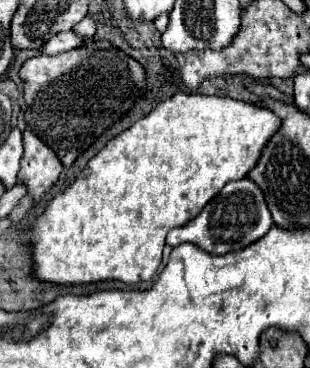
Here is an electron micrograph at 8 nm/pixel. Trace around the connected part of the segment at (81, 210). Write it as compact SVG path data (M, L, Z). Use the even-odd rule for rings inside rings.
M178 92L160 102L150 114L134 122L88 162L74 184L52 198L46 212L34 222L34 276L52 284L88 284L120 280L136 284L152 280L162 264L164 240L170 228L184 226L224 188L226 182L242 180L256 168L264 144L280 130L280 116L254 102Z

